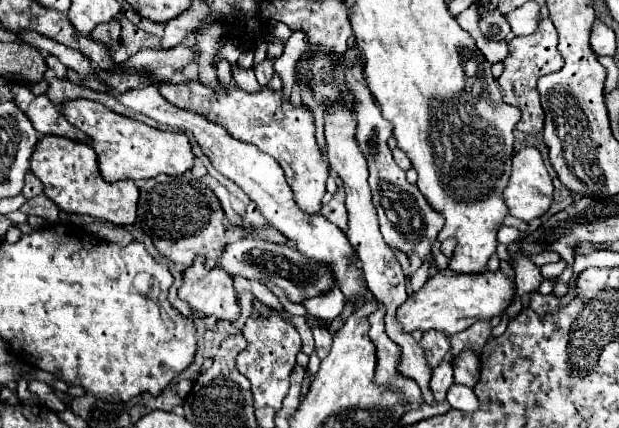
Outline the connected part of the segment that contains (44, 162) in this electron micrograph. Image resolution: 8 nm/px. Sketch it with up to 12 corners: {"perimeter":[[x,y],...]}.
{"perimeter":[[43,136],[31,172],[65,212],[137,220],[133,180],[105,182],[89,144]]}

